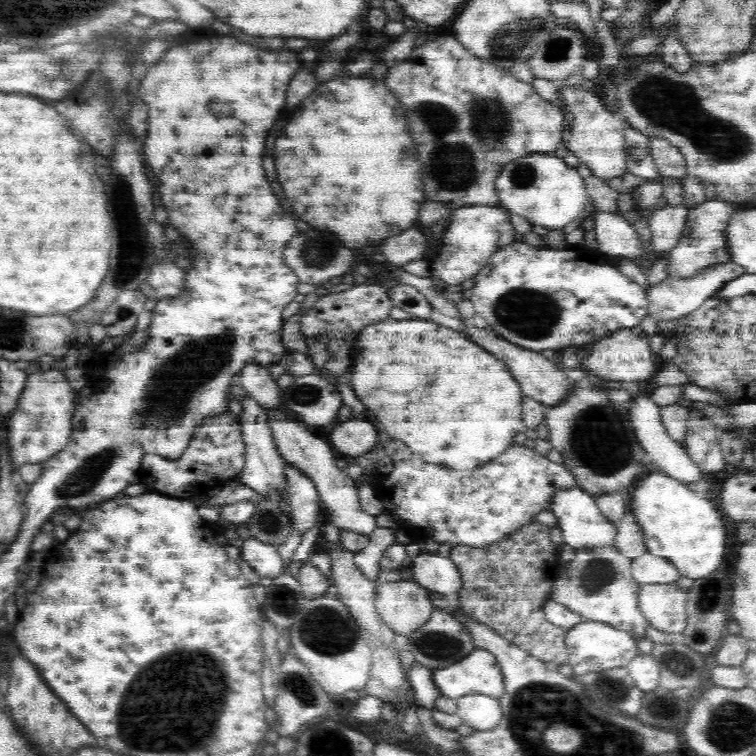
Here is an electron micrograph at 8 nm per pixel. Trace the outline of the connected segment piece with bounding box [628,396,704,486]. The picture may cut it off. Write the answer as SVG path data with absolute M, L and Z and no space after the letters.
M637 396L630 400L628 419L630 419L634 428L638 442L642 445L648 458L651 459L652 468L691 486L704 478L704 474L699 466L688 456L684 444L676 442L668 435L662 419L660 419L660 409L661 406L656 404L651 397L642 398L642 396Z

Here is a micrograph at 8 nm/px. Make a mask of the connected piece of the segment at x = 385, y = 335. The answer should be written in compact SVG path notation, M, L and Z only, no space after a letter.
M414 318L414 320L382 320L376 324L366 326L355 340L355 351L352 355L352 366L348 370L350 373L351 386L356 392L356 396L368 406L372 414L376 414L376 420L382 424L385 433L392 440L398 439L405 442L410 447L410 452L420 455L423 461L436 463L450 467L454 470L473 469L489 460L498 458L510 445L513 445L514 436L524 434L528 429L522 421L522 399L523 392L518 381L508 368L494 354L480 348L472 339L468 339L460 329L444 328L436 324L434 320L424 320L424 318Z

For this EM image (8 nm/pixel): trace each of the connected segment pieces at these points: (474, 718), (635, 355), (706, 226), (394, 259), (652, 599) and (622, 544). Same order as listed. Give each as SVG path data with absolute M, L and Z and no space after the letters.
M472 693L456 699L457 715L461 722L475 731L496 728L502 720L500 699L482 693Z
M639 327L624 328L593 344L592 353L584 359L582 369L606 380L638 382L652 379L661 367L660 356L652 354L650 339Z
M708 199L689 208L682 238L674 245L674 248L663 255L667 257L668 274L678 278L692 278L704 268L732 262L732 255L726 244L726 228L734 212L736 208L732 204L726 204L726 201L718 199Z
M410 228L398 236L385 238L378 244L388 263L402 267L403 265L420 260L426 250L426 236L419 228Z
M676 583L641 584L638 606L650 626L682 634L687 623L687 600L686 589Z
M627 510L616 523L617 533L615 536L614 549L617 549L629 560L642 556L647 552L644 535L640 523L636 521L634 511Z

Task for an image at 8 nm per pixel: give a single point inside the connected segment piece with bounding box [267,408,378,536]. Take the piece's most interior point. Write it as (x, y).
(340, 505)

